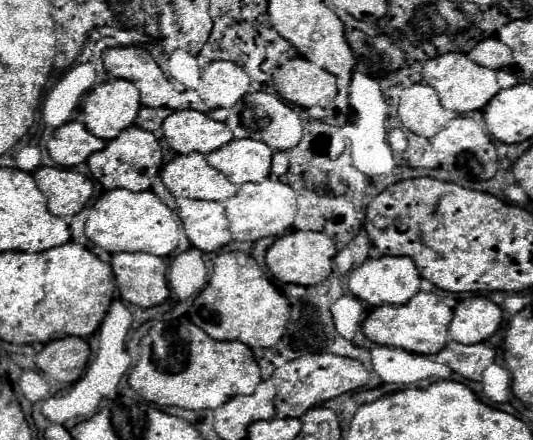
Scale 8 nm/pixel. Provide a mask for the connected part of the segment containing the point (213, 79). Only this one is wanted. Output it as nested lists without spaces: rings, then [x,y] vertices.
[[[210,62],[198,88],[204,102],[214,108],[234,106],[250,88],[248,74],[234,62]]]

